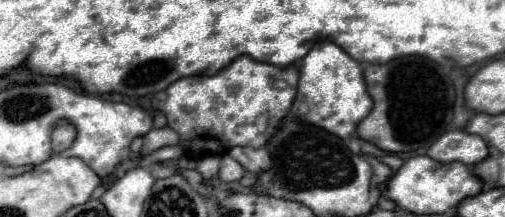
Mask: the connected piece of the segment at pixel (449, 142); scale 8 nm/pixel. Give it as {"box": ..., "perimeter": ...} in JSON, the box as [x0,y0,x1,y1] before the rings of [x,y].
{"box":[427,130,487,166],"perimeter":[[[461,130],[445,132],[427,148],[427,156],[433,156],[433,160],[463,162],[467,166],[477,164],[477,160],[483,160],[487,154],[487,144],[481,136],[469,136]]]}

